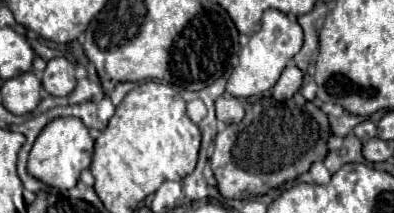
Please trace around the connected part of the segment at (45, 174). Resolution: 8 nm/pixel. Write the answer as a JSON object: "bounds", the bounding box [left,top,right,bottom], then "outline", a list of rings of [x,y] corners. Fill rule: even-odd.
{"bounds":[27,116,93,190],"outline":[[[73,116],[65,118],[55,118],[51,120],[35,138],[35,144],[29,152],[27,160],[27,170],[31,176],[37,180],[59,188],[59,190],[69,190],[77,184],[81,170],[89,168],[93,158],[93,138],[89,136],[89,128]]]}

